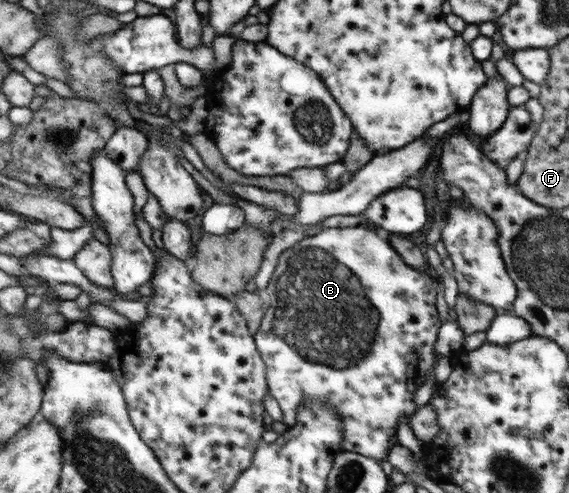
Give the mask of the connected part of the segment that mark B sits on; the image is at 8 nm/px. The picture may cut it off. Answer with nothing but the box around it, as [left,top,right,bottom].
[254,226,440,461]

